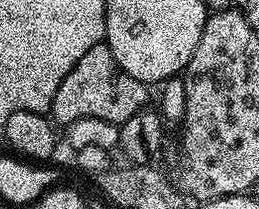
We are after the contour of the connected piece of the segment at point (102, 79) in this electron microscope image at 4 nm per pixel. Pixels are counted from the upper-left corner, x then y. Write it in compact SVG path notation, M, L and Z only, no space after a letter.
M102 43L91 47L91 51L87 51L87 55L83 55L83 59L75 63L75 67L71 67L67 79L59 83L59 91L55 91L51 117L61 127L67 127L75 123L75 119L84 117L120 123L146 108L145 93L145 84L127 75L127 71L123 71L119 63L115 63L115 55L111 55L108 45Z

